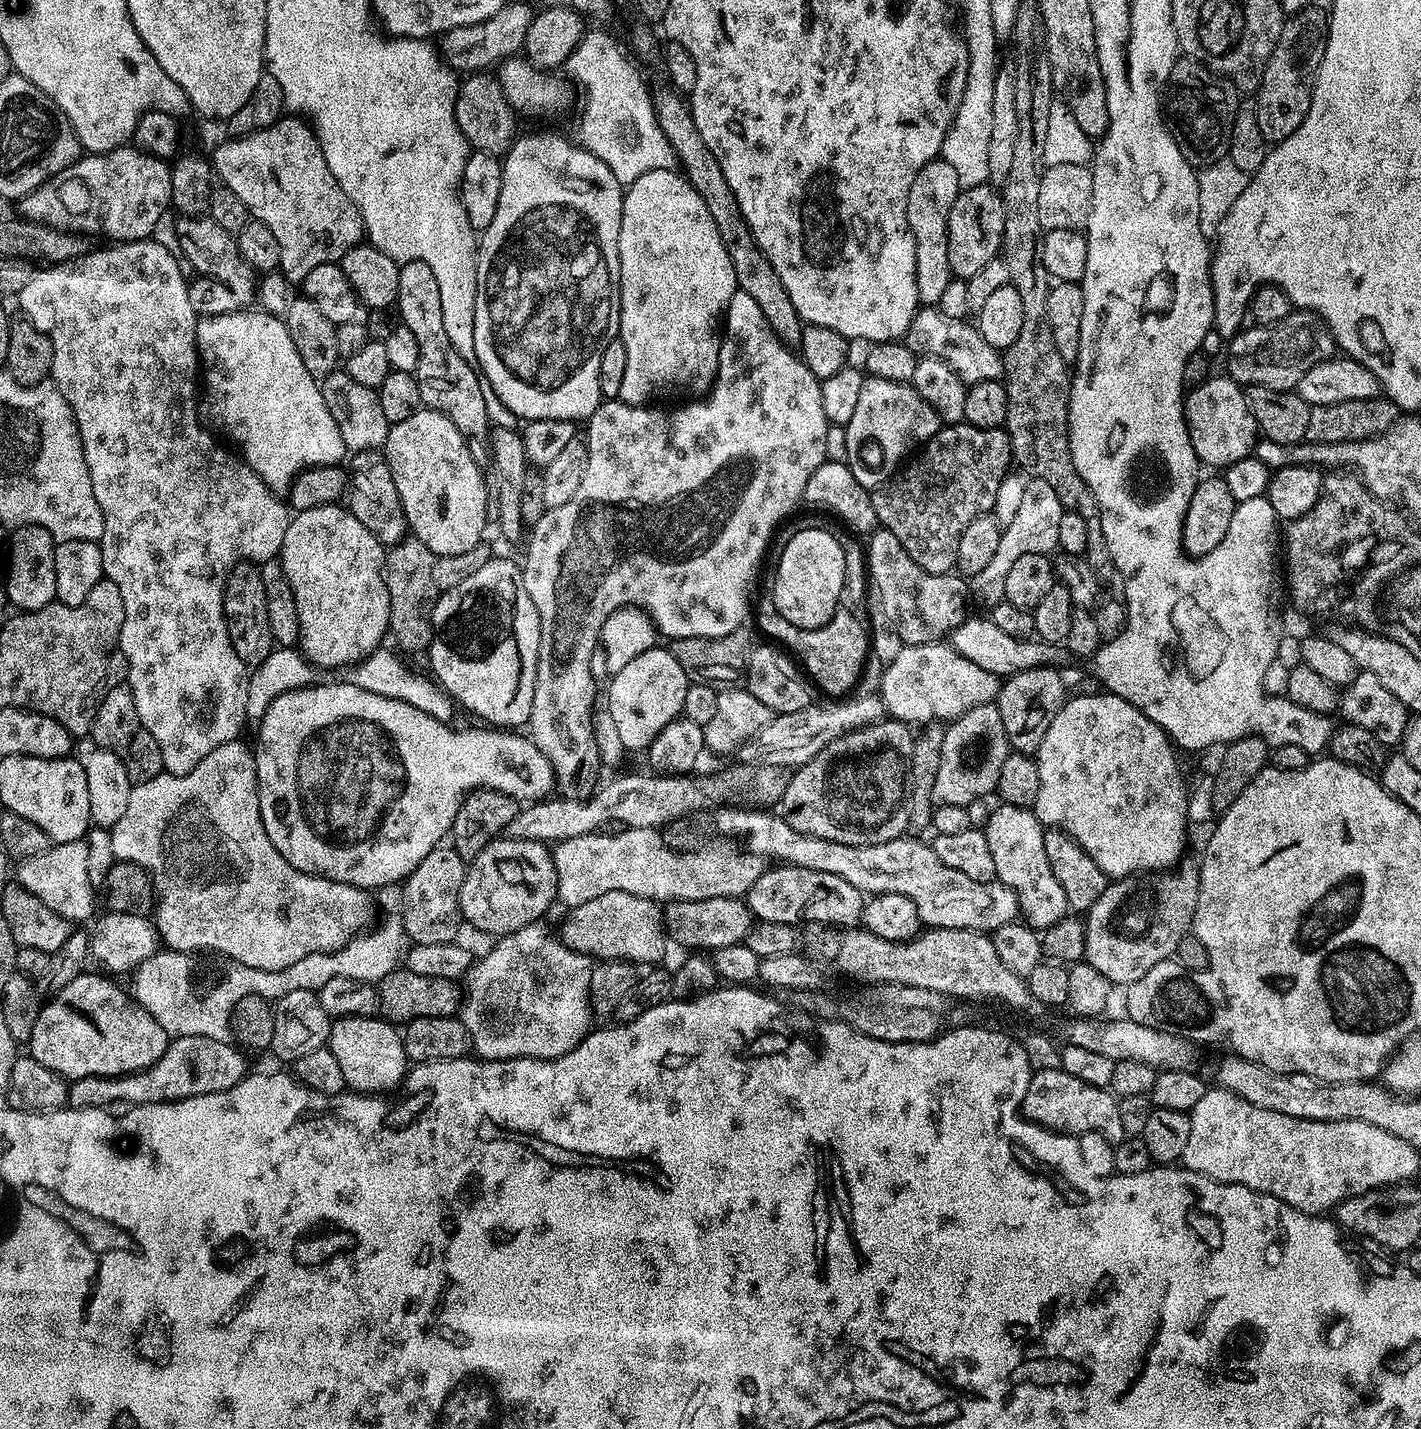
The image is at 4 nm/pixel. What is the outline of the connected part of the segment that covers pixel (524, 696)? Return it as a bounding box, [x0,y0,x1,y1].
[426,558,540,730]

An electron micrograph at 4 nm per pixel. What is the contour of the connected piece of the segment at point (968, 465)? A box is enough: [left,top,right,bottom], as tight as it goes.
[871,422,1014,574]

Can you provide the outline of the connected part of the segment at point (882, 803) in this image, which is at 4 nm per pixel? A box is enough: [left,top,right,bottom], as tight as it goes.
[778,718,914,846]

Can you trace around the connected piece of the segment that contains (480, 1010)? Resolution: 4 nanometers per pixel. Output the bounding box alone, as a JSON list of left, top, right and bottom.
[458,922,594,1060]

